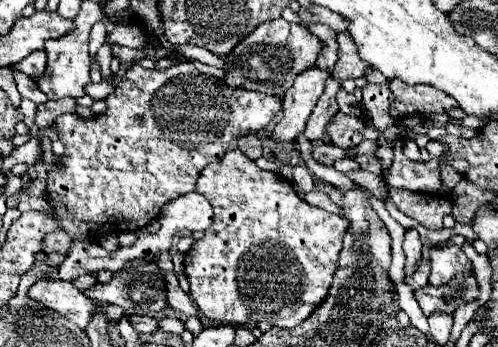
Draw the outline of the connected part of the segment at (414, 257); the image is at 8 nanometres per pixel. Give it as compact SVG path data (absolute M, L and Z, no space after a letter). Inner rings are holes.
M408 229L406 239L404 239L406 275L412 275L420 267L420 251L422 251L422 243L420 243L420 237L418 237L416 229Z

